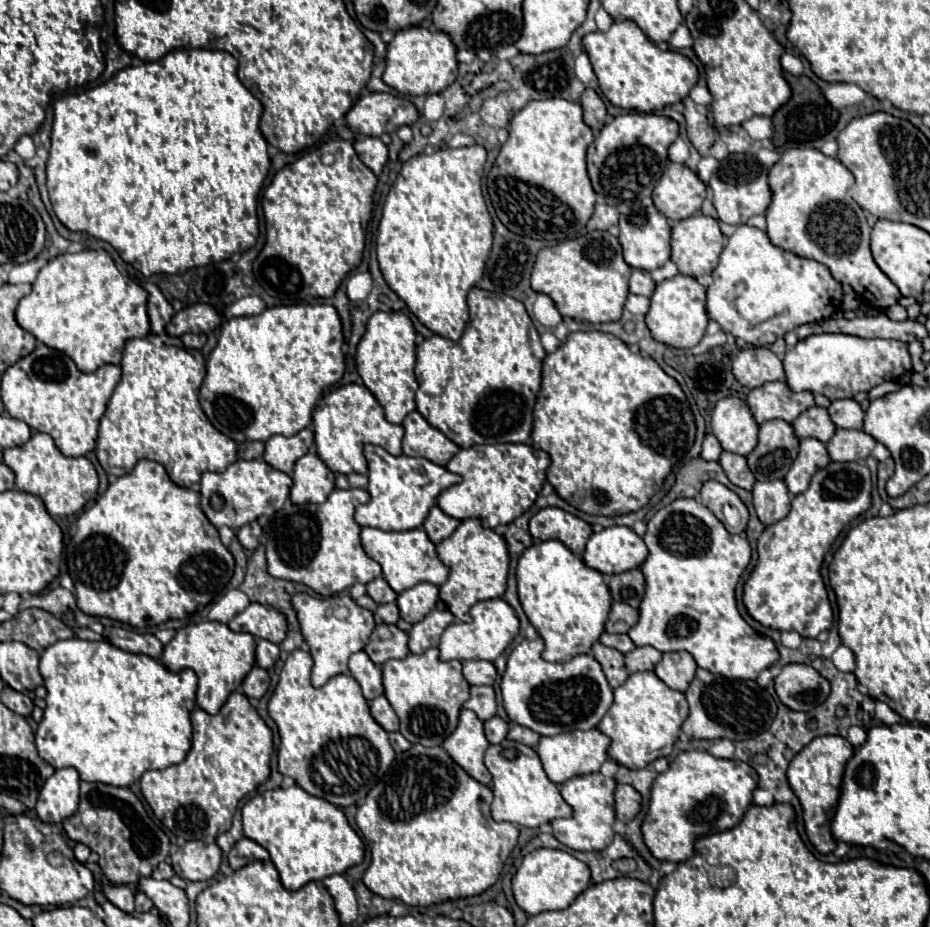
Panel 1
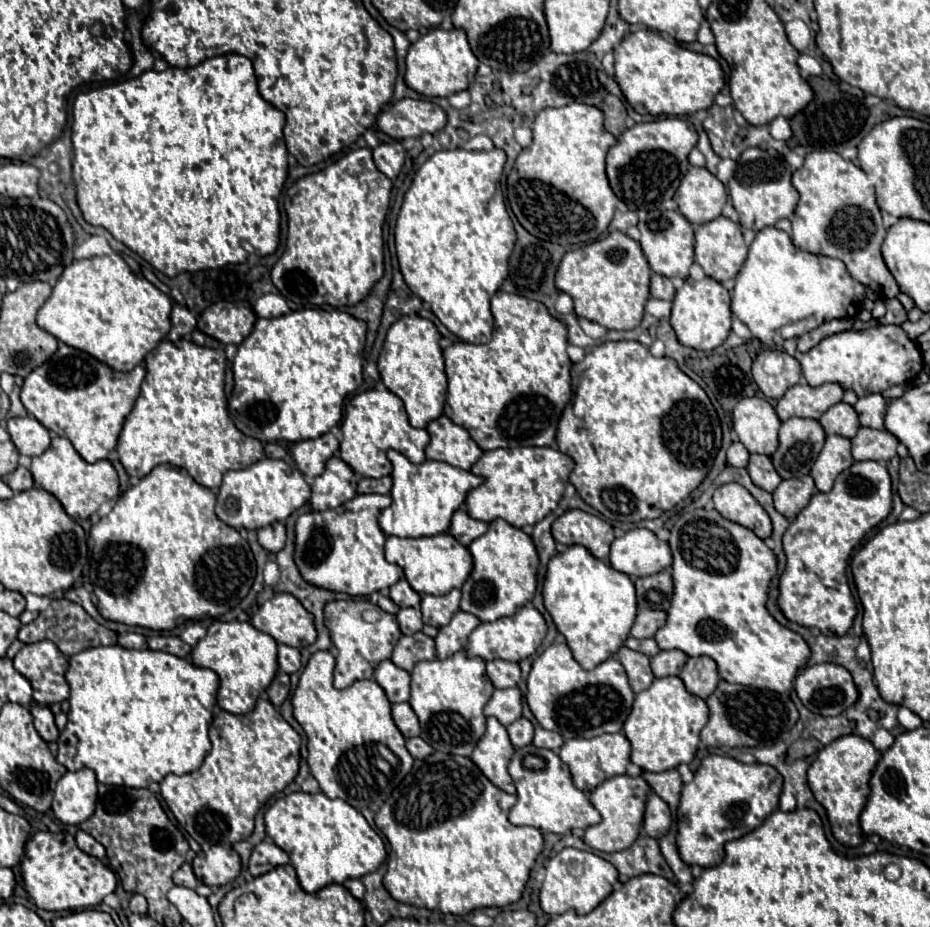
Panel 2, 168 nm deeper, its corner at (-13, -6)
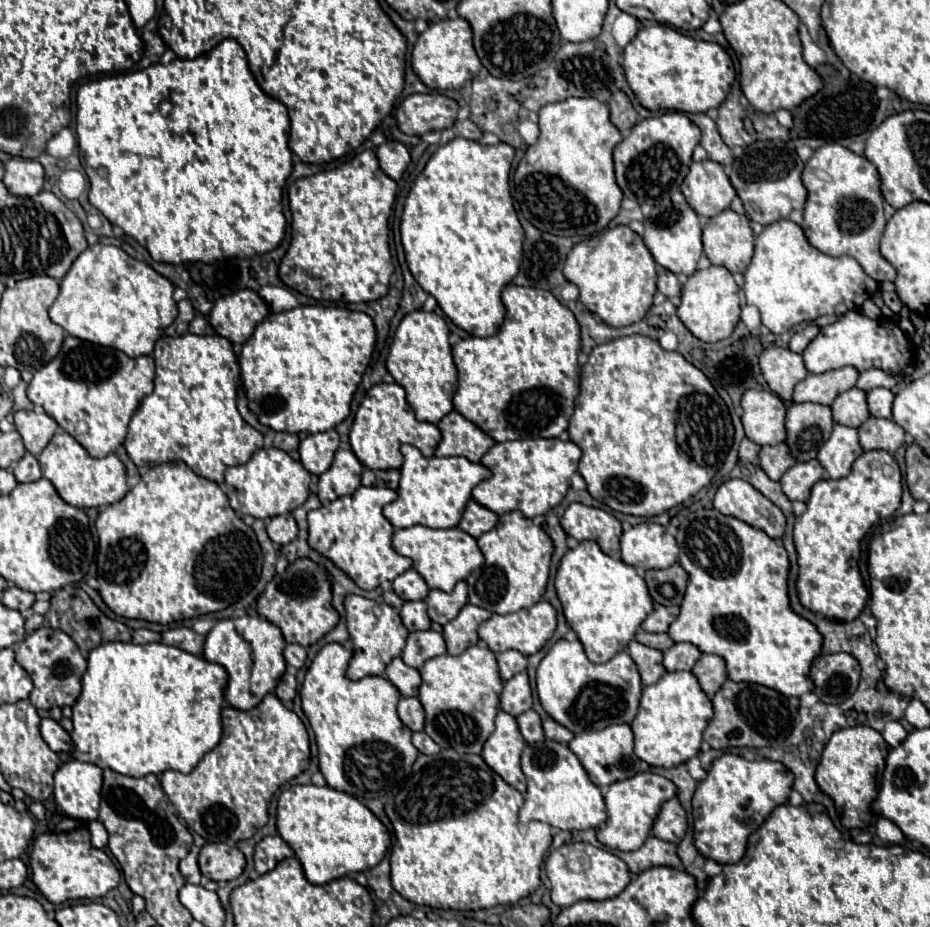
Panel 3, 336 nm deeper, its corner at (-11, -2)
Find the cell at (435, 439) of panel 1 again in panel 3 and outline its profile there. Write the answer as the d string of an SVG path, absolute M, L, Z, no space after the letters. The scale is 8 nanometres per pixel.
M451 411L437 423L441 431L441 441L437 445L437 457L459 455L473 463L479 463L481 457L493 447L493 439L483 433L477 425L467 421L457 411Z

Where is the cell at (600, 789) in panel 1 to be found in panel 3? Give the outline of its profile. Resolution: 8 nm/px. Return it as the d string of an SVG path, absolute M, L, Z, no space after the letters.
M637 773L629 779L611 783L603 793L603 799L607 805L607 821L601 829L597 829L599 843L607 845L609 849L635 851L649 837L651 825L659 813L661 803L675 797L675 793L677 793L675 785L669 779L655 773Z

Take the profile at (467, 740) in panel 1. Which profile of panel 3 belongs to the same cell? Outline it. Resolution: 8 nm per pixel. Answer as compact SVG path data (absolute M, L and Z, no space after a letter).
M499 711L495 717L495 731L485 741L481 751L483 761L511 787L525 793L525 777L519 767L519 757L525 747L525 741L519 733L515 717Z

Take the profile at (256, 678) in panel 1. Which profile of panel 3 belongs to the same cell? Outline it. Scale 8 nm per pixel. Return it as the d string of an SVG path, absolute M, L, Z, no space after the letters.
M285 673L281 677L281 681L275 687L275 695L283 701L283 703L291 703L291 699L295 697L295 675L293 673Z

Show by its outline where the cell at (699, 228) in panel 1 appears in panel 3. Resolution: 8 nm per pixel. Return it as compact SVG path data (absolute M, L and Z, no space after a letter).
M731 209L721 211L713 217L713 221L709 221L703 231L703 249L713 265L725 267L731 273L743 273L753 257L753 233L749 227L749 219L745 215L737 215Z

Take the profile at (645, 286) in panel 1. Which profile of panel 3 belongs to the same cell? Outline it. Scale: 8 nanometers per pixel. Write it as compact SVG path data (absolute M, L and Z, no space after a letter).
M661 265L657 267L657 291L661 291L665 297L679 295L679 291L681 291L681 287L677 283L677 277L671 271L663 269Z

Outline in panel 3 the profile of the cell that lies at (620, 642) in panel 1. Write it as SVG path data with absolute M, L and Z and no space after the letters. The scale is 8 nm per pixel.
M637 631L635 635L635 641L647 645L647 647L653 647L653 649L659 649L659 651L665 651L673 645L673 641L669 639L667 633L647 633L647 631Z

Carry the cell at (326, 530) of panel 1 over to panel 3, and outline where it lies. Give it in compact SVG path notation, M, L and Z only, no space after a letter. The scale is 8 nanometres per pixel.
M359 487L353 495L339 497L323 507L309 511L309 547L319 555L333 561L333 565L349 575L357 587L369 591L377 589L385 581L393 581L397 575L411 569L411 559L401 557L391 547L393 525L383 517L383 505L397 499L393 489L385 487Z

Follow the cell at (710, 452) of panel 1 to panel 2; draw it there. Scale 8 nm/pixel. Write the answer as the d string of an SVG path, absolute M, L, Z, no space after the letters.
M735 439L733 445L731 445L729 451L727 451L727 463L733 465L733 467L747 467L749 455L751 455L751 453Z

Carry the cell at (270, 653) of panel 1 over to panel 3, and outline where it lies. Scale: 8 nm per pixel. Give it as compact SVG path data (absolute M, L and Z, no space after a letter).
M285 645L283 657L285 657L287 665L299 669L299 667L303 667L303 663L305 663L305 659L307 659L307 651L305 651L301 645Z

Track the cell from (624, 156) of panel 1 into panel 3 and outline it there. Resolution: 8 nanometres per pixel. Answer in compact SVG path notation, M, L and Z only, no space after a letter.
M669 111L659 117L639 121L631 129L631 135L613 149L615 177L623 195L639 205L657 205L661 199L669 199L673 191L679 191L699 139L699 127L685 113Z

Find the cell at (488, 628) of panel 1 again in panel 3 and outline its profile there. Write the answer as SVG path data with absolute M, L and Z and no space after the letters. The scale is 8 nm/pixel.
M537 601L533 607L521 609L517 613L507 613L507 615L497 615L495 613L491 619L481 623L479 639L493 653L515 649L515 651L519 651L523 655L533 655L547 643L547 639L553 635L555 627L557 627L557 613L555 613L555 609L547 601Z

